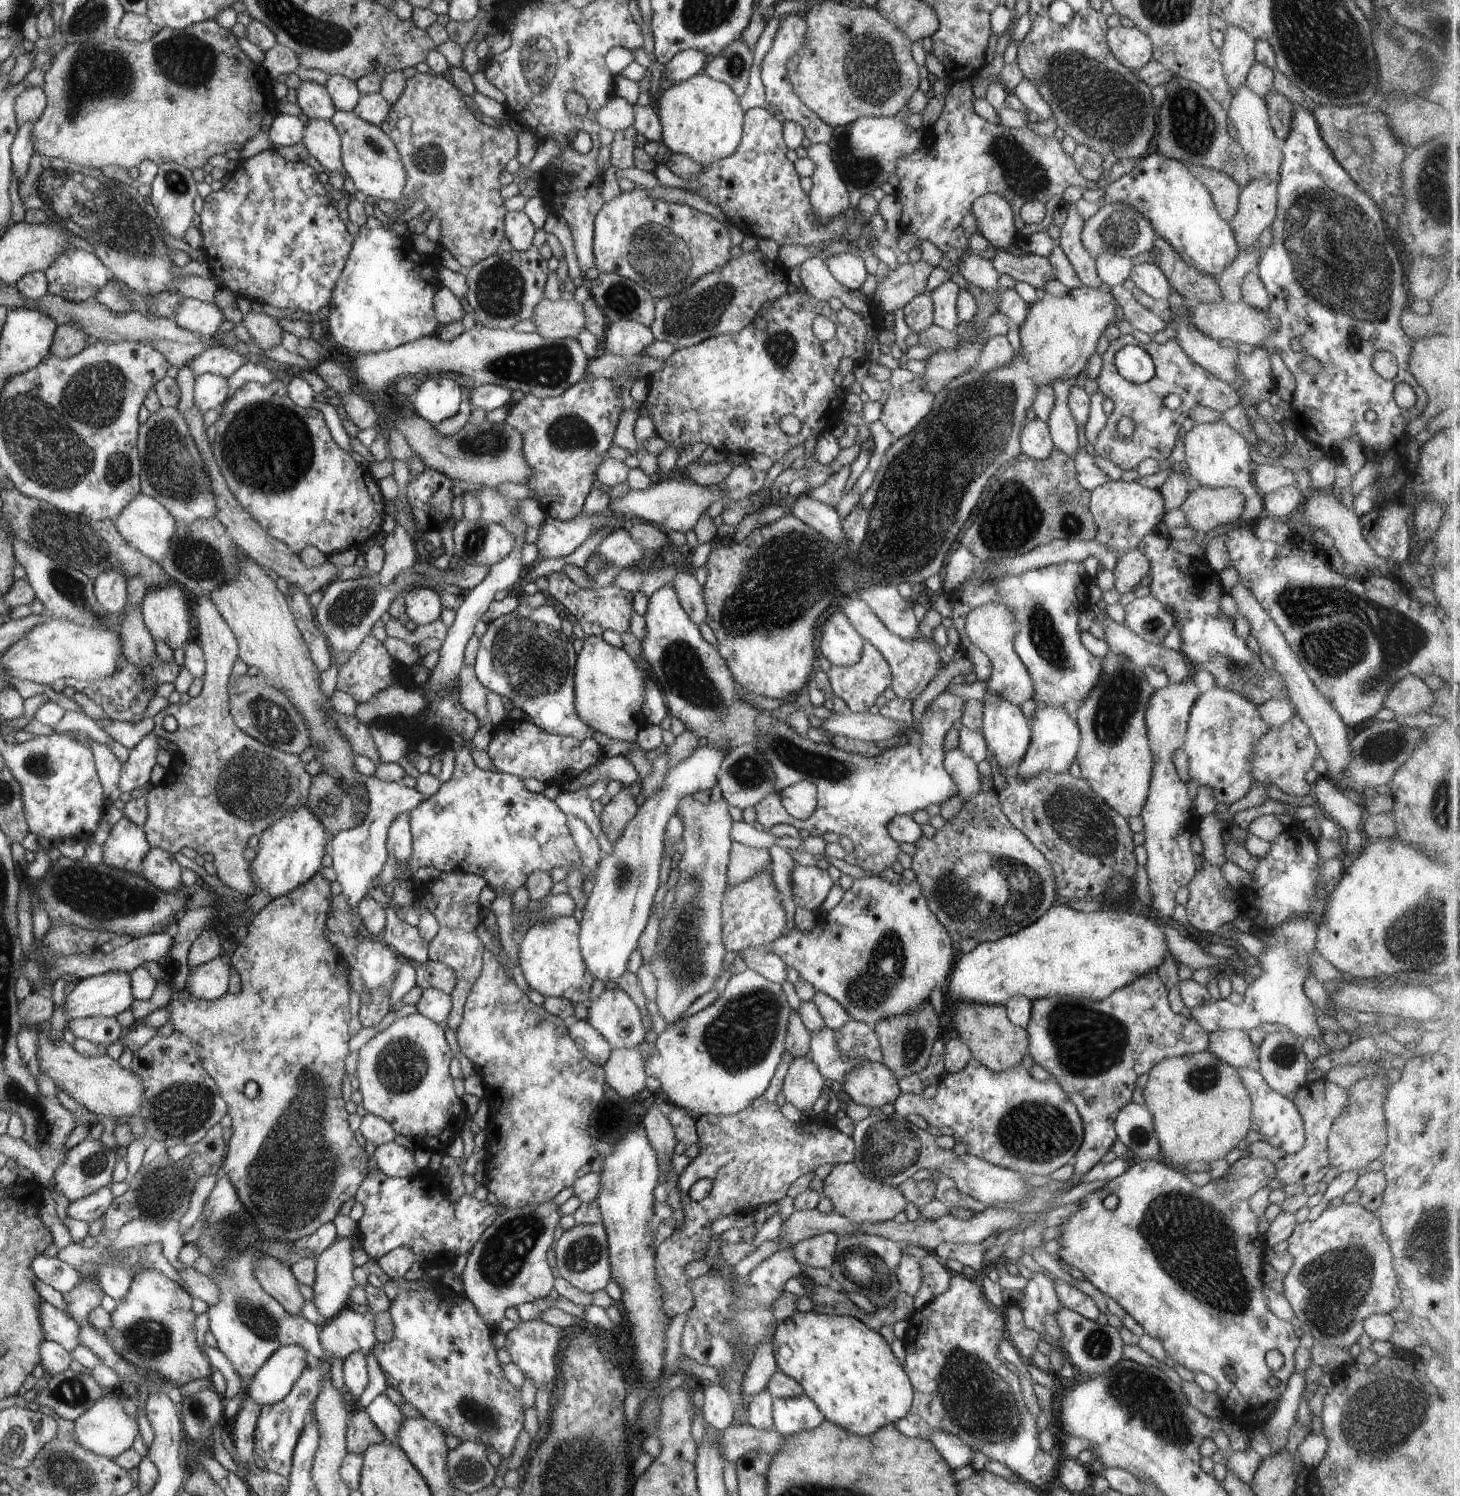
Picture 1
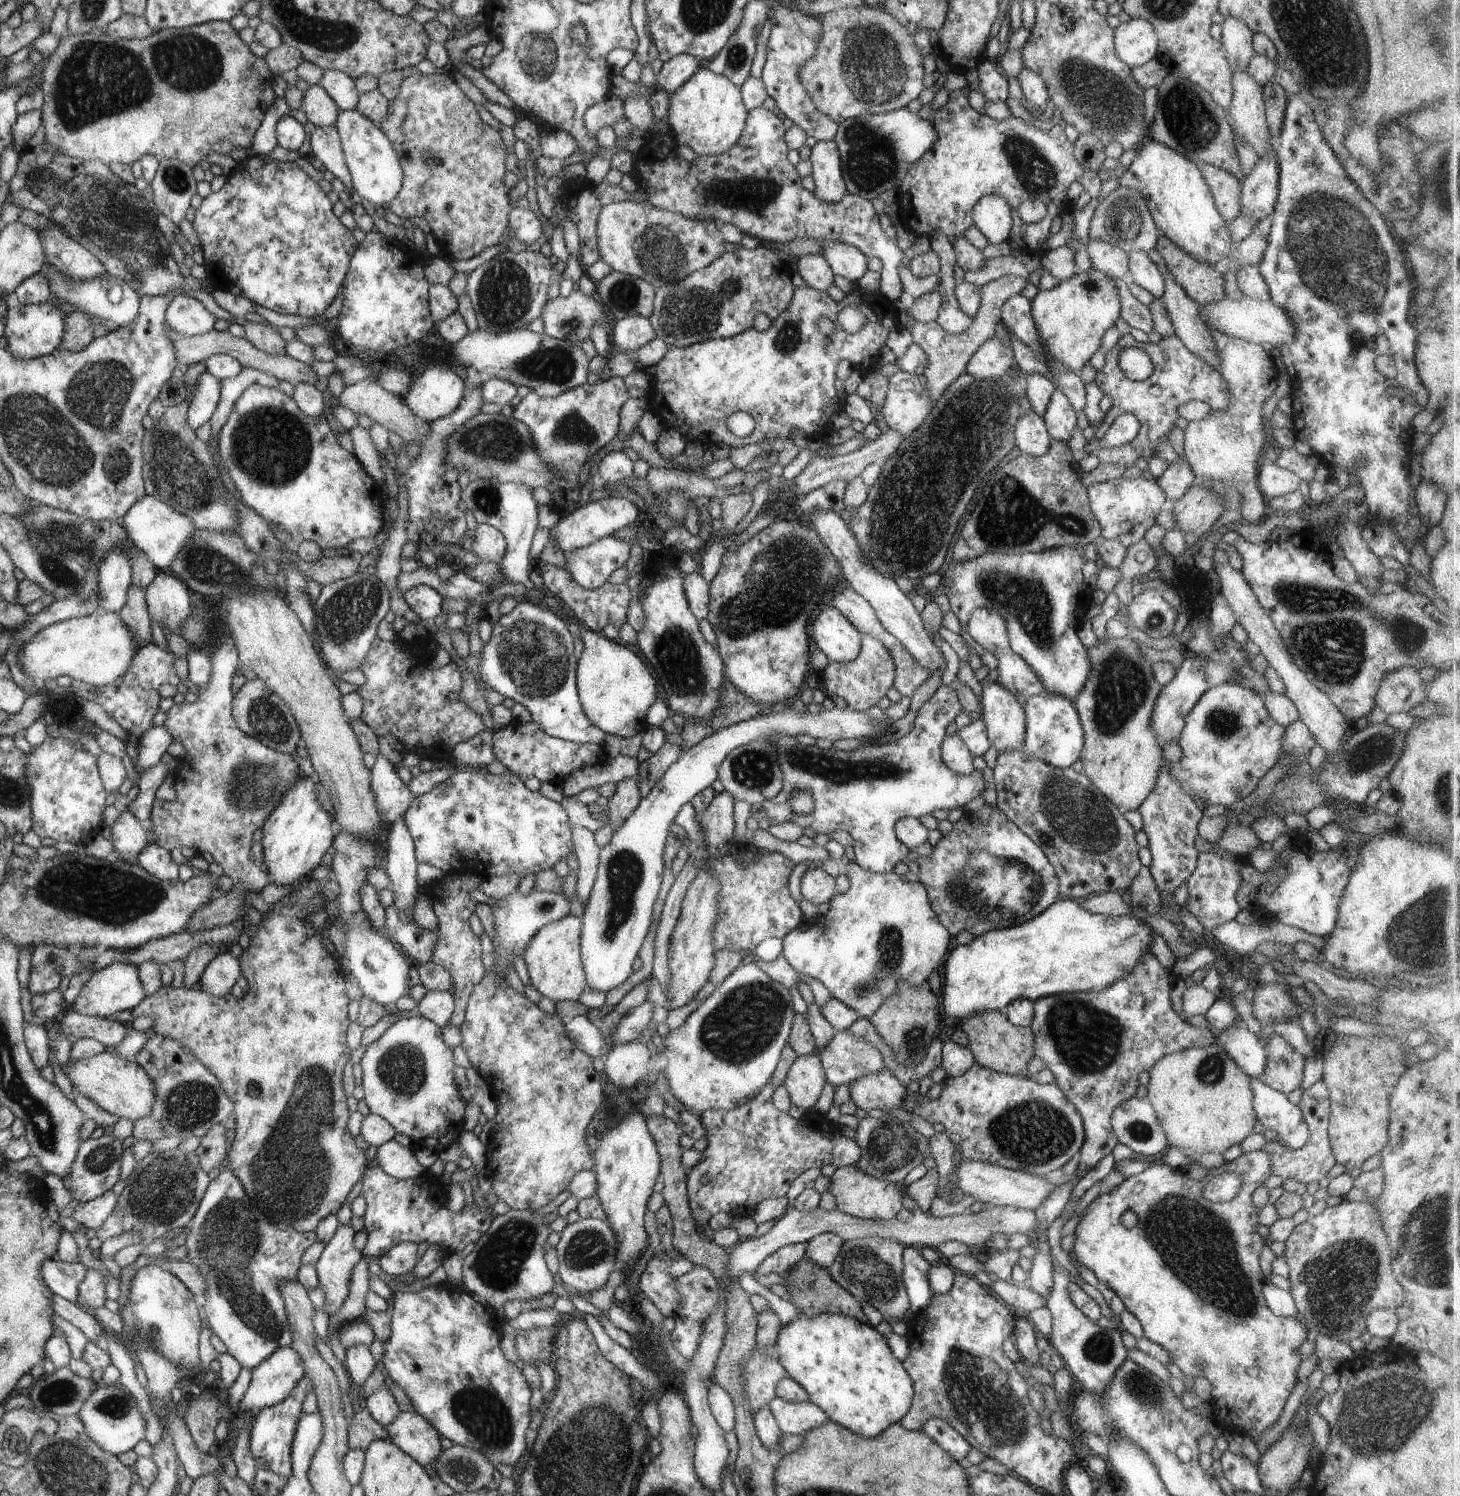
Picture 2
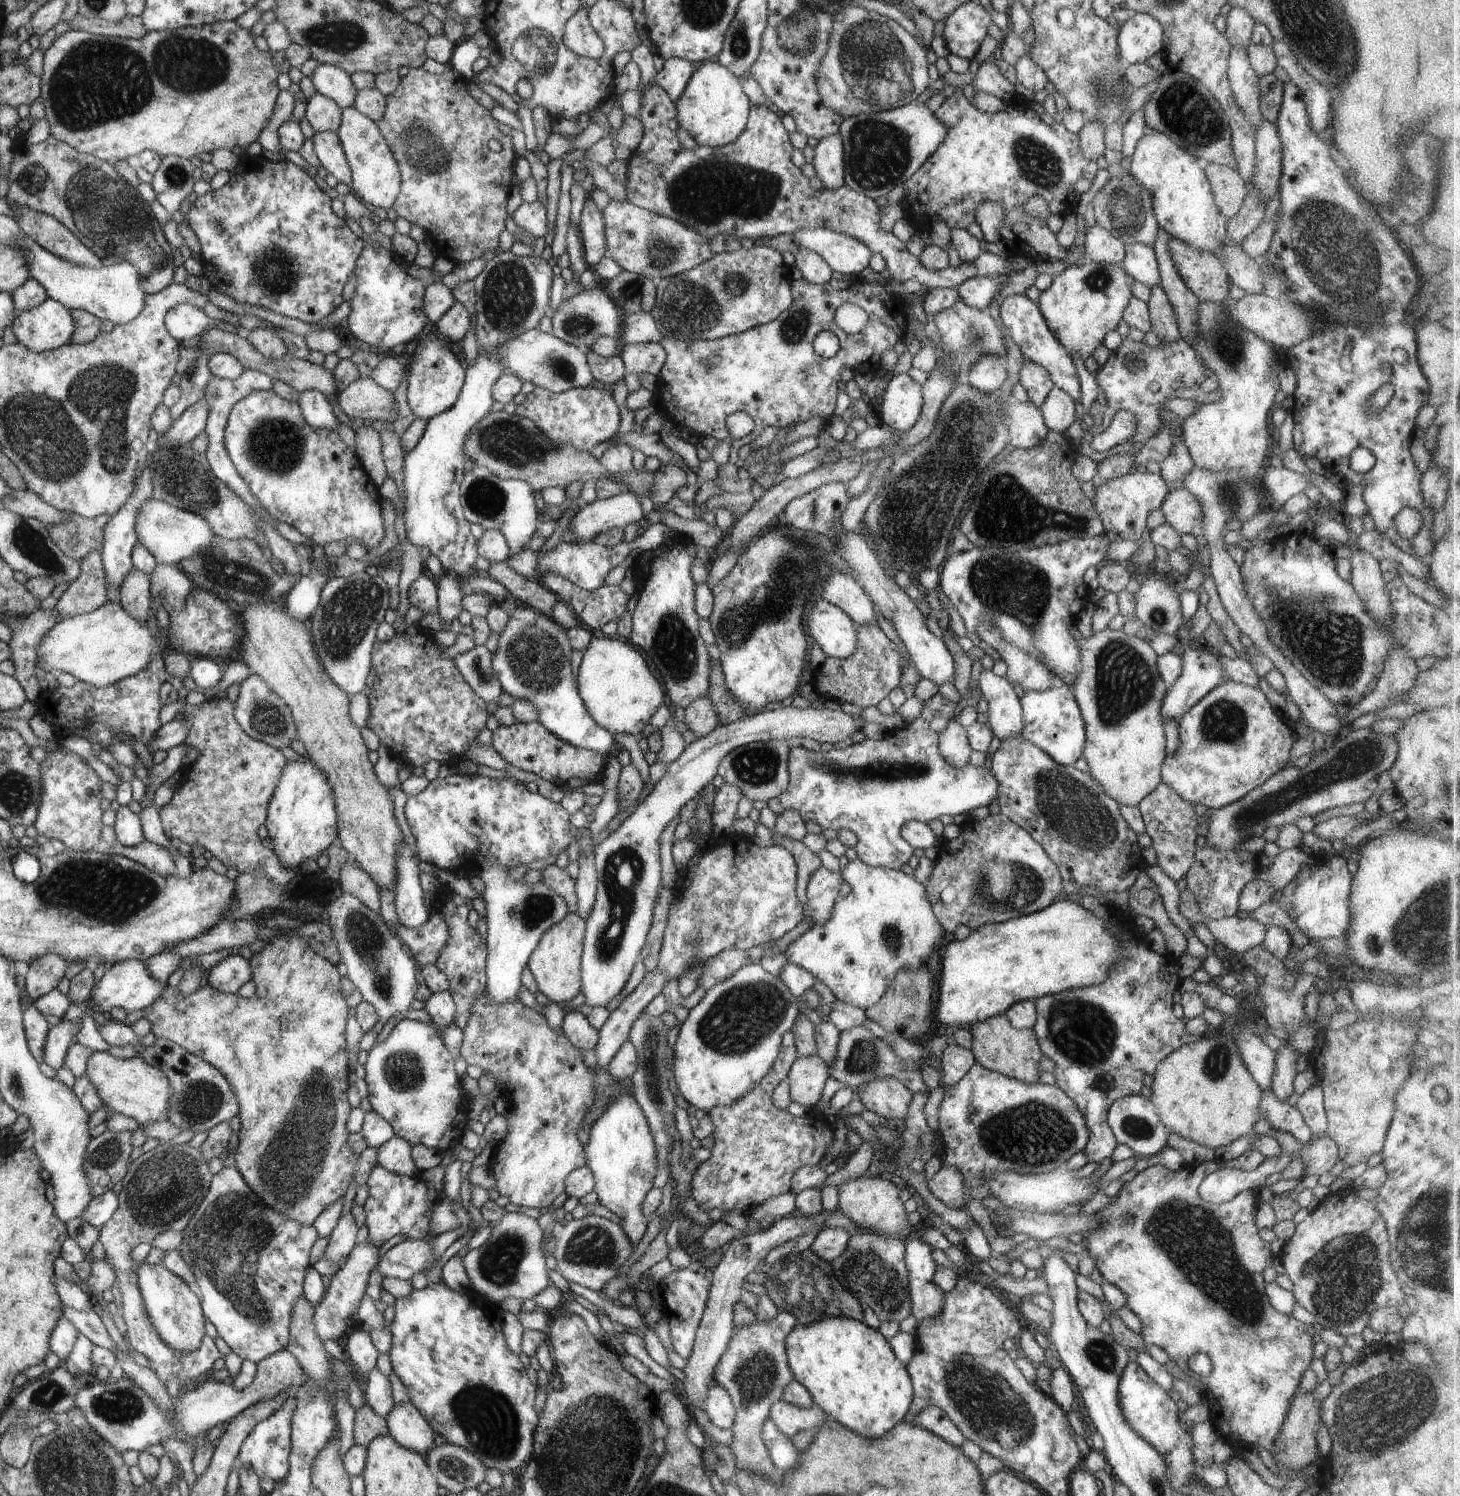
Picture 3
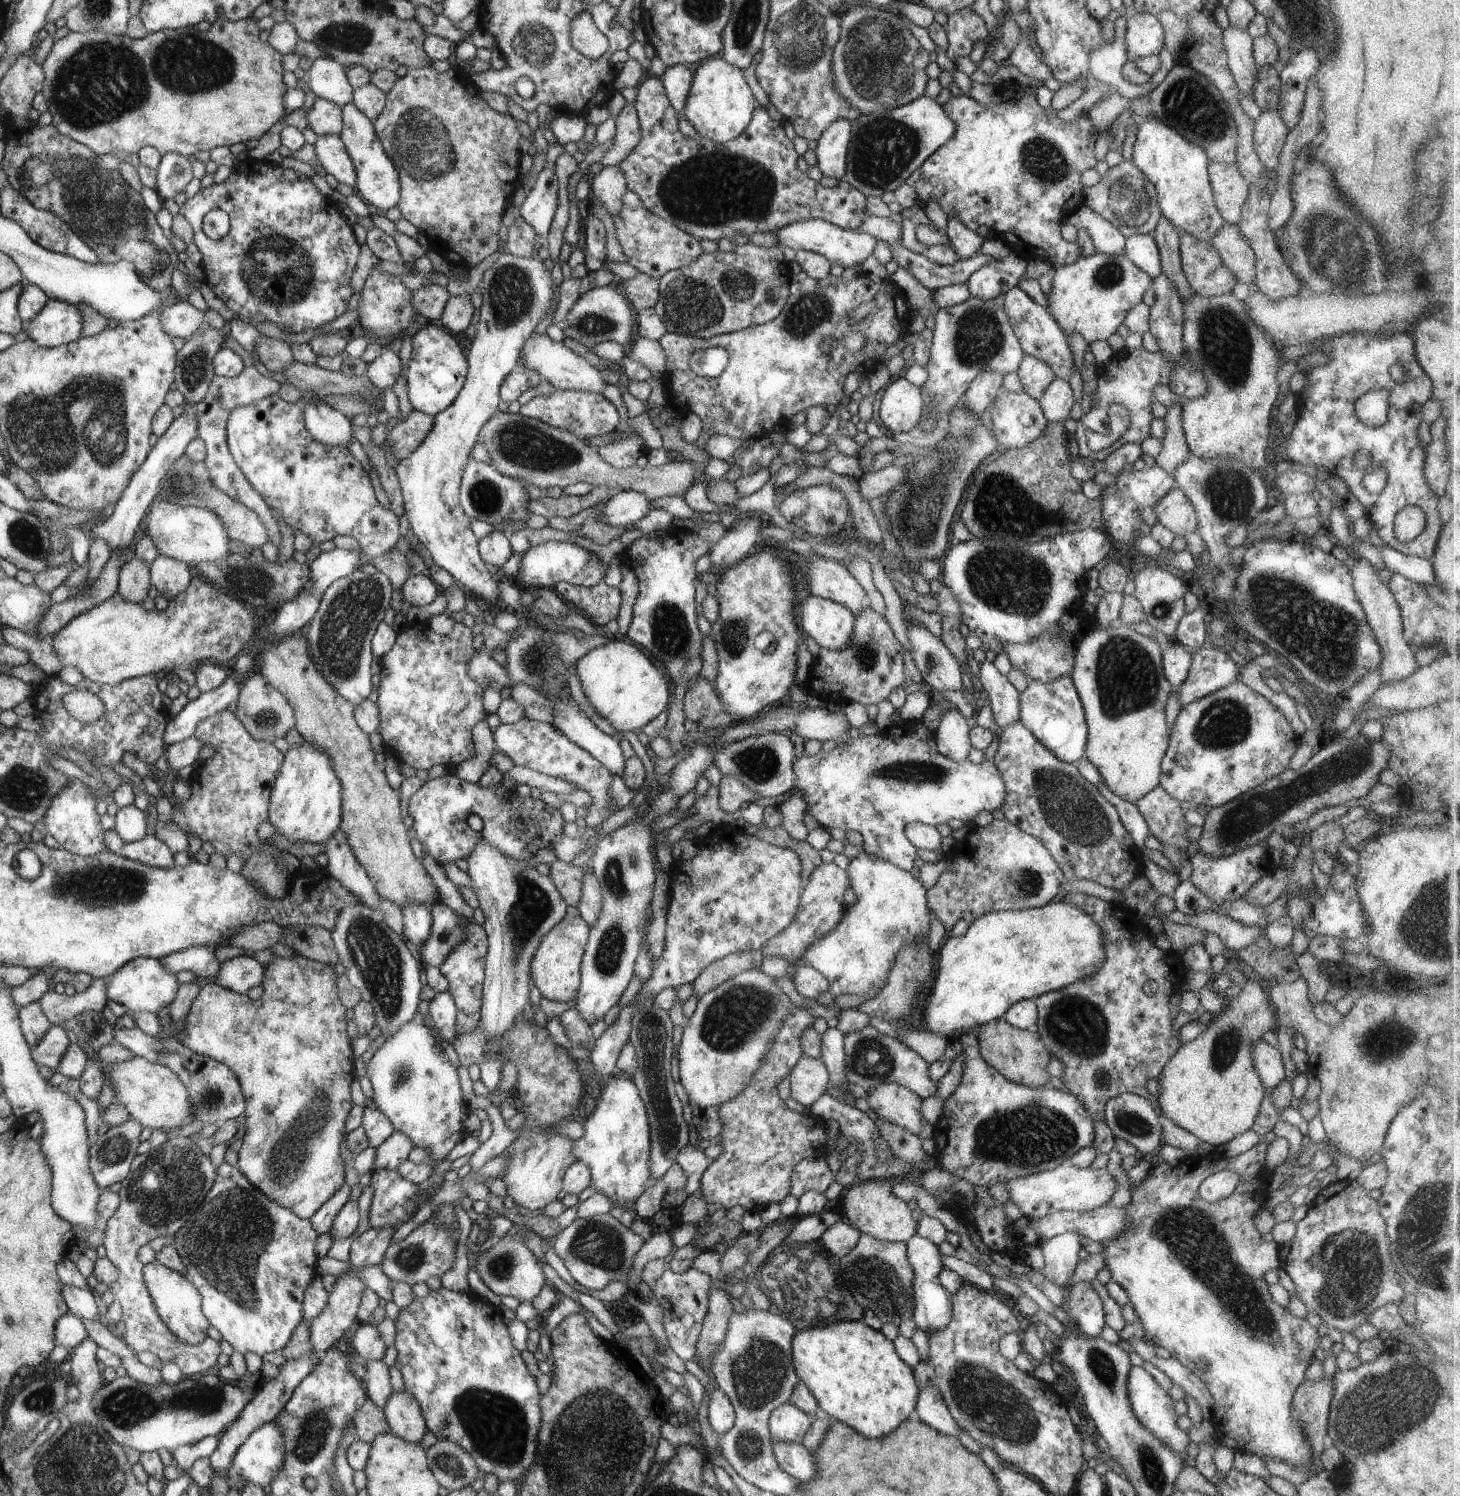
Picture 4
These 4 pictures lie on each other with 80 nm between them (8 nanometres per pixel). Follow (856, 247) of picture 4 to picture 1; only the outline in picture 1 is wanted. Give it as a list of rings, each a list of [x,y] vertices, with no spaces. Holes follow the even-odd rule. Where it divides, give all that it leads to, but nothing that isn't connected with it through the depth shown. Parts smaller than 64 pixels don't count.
[[[842,253],[828,258],[827,267],[832,276],[855,295],[856,292],[861,291],[860,288],[869,274],[864,267],[864,259],[864,257]]]

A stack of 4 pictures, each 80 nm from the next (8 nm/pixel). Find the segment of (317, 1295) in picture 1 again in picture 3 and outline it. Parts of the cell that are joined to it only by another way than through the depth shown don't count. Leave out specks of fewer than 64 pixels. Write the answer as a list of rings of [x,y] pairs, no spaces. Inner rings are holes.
[[[350,1212],[347,1215],[341,1215],[337,1227],[329,1236],[329,1243],[323,1257],[328,1262],[336,1264],[339,1270],[344,1266],[349,1252],[356,1245],[356,1232],[358,1232],[358,1229]]]

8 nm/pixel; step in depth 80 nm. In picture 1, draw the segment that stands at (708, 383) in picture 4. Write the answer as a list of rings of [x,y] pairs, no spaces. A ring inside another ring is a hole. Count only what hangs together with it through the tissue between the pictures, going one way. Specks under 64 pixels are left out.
[[[805,290],[797,292],[793,295],[784,294],[782,298],[772,301],[771,305],[764,305],[758,312],[757,316],[761,316],[766,319],[766,328],[761,330],[758,328],[754,321],[750,321],[740,332],[721,334],[715,337],[707,338],[698,344],[691,347],[684,347],[674,351],[666,360],[663,367],[654,374],[651,374],[649,380],[649,391],[647,394],[647,400],[644,400],[642,407],[637,410],[638,417],[650,417],[653,420],[655,426],[656,436],[662,438],[670,445],[674,445],[680,450],[680,453],[684,451],[688,446],[694,446],[698,442],[704,442],[710,445],[714,445],[722,452],[732,455],[737,453],[746,452],[748,454],[764,454],[770,456],[774,462],[781,462],[784,459],[785,453],[798,444],[805,442],[810,436],[823,433],[824,431],[831,431],[841,421],[841,414],[844,410],[844,401],[846,393],[841,387],[837,387],[834,384],[833,378],[836,372],[838,372],[838,364],[842,358],[852,358],[853,361],[858,362],[860,359],[866,358],[865,356],[865,342],[867,341],[867,330],[872,330],[872,322],[868,323],[868,319],[856,316],[856,322],[842,322],[840,318],[840,312],[838,314],[831,310],[826,301],[819,301],[814,298],[810,293]],[[817,316],[826,316],[834,322],[836,326],[835,336],[828,341],[820,341],[812,331],[812,321]],[[784,416],[796,416],[800,420],[801,428],[800,432],[796,435],[788,435],[780,429],[780,420]]]

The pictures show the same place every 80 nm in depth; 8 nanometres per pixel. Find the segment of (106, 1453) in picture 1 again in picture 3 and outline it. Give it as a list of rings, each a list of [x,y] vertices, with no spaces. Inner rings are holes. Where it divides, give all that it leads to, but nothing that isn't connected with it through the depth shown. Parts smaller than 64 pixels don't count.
[[[284,1349],[275,1352],[257,1364],[255,1379],[244,1390],[236,1390],[232,1386],[226,1386],[226,1383],[222,1381],[214,1381],[212,1379],[206,1380],[201,1384],[184,1383],[179,1396],[176,1399],[171,1398],[173,1406],[162,1410],[144,1390],[123,1376],[118,1381],[108,1380],[90,1383],[89,1386],[84,1387],[75,1394],[75,1404],[85,1413],[92,1428],[118,1452],[124,1453],[126,1450],[136,1450],[136,1452],[142,1453],[145,1448],[158,1445],[161,1440],[179,1440],[180,1437],[195,1438],[198,1434],[210,1432],[210,1430],[217,1428],[218,1425],[225,1426],[248,1407],[261,1403],[263,1400],[273,1399],[291,1387],[301,1387],[306,1381],[307,1376],[302,1370],[298,1359],[290,1354],[288,1349]]]

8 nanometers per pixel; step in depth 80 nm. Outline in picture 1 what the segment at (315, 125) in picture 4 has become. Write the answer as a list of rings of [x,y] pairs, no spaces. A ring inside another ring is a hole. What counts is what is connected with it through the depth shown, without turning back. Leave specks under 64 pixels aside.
[[[305,77],[300,78],[296,104],[309,119],[330,120],[338,111],[328,89]]]

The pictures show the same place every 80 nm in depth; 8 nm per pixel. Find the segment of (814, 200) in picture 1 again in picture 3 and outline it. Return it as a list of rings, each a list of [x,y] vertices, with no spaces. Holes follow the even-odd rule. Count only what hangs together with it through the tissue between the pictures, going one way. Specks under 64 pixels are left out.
[[[839,132],[820,139],[814,152],[812,166],[815,168],[815,176],[822,182],[824,190],[834,191],[844,185],[846,165],[843,159],[843,138]]]

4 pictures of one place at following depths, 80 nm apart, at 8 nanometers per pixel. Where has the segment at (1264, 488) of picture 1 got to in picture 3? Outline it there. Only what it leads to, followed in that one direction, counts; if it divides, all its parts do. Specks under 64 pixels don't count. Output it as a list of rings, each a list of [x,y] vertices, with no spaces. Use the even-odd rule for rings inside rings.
[[[1269,464],[1262,478],[1262,487],[1266,488],[1266,492],[1282,505],[1291,496],[1304,492],[1308,483],[1308,478],[1300,473],[1286,467],[1276,468]]]

